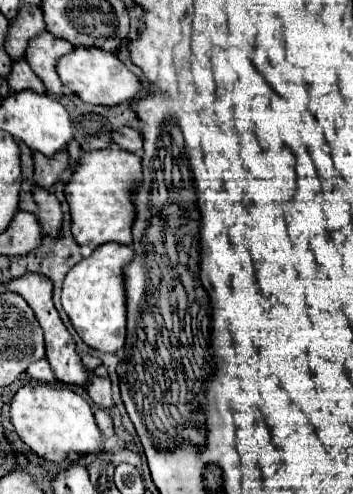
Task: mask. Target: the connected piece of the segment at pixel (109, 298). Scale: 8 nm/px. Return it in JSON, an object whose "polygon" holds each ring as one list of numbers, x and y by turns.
{"polygon":[[105,243,87,259,81,259,65,277,61,307,71,319,77,335,89,347,101,353,117,353,125,343,125,287,123,265,133,259,133,247,121,243]]}

